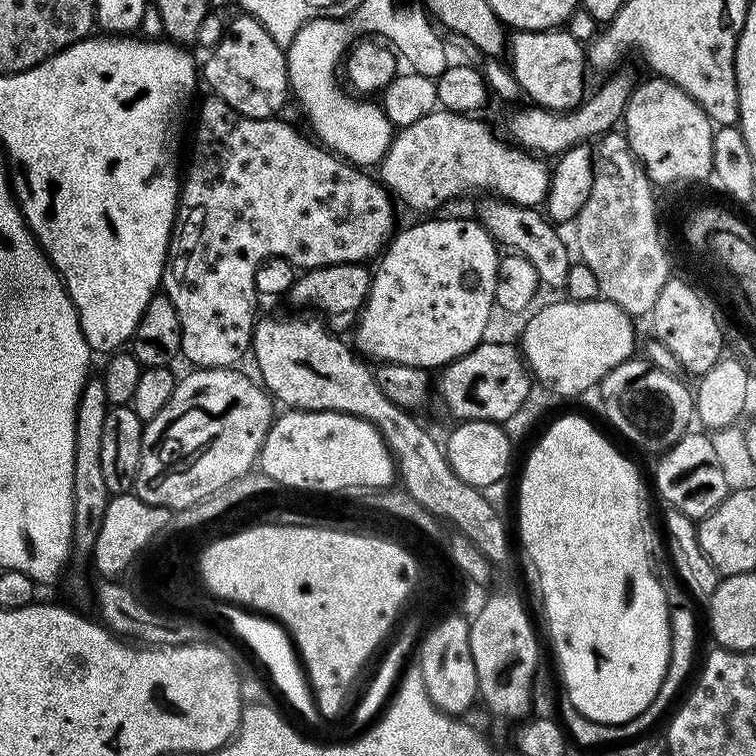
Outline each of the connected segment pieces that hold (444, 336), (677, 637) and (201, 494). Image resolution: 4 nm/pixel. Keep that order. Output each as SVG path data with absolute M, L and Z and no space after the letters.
M432 218L421 219L424 220L421 224L412 224L409 228L401 227L383 249L378 260L380 265L372 272L368 299L354 325L355 347L369 361L440 370L483 341L487 318L495 305L495 282L502 257L498 245L479 219L428 219Z
M673 607L668 617L668 625L672 635L672 645L670 646L668 669L664 675L664 686L654 698L654 702L650 702L650 706L646 706L646 710L642 710L642 714L638 714L633 720L625 724L603 724L602 722L594 722L590 718L586 718L586 714L579 712L568 699L561 699L561 717L559 716L559 719L562 721L564 732L570 737L573 745L574 743L581 744L581 749L587 750L589 748L597 748L599 744L613 744L614 742L629 740L635 736L645 735L649 730L652 730L648 728L654 727L659 722L660 715L668 707L670 707L669 709L673 707L672 699L675 698L676 691L683 686L684 679L687 678L688 671L692 668L692 659L696 656L696 616L688 608Z
M197 368L188 377L176 381L169 401L153 420L143 425L141 458L137 466L134 495L155 508L175 510L214 494L218 486L234 482L242 474L253 471L260 447L274 423L274 401L255 379L231 368Z

